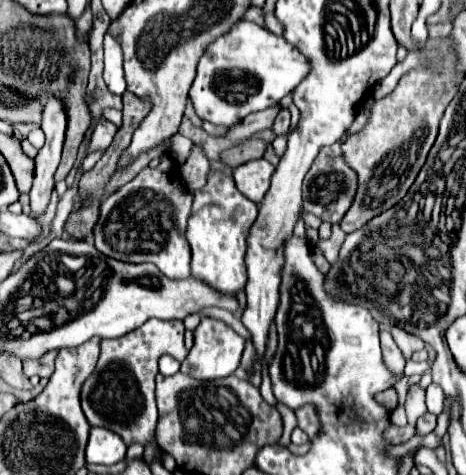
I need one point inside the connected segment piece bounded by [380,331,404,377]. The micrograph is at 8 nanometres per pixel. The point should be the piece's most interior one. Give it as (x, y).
(393, 358)

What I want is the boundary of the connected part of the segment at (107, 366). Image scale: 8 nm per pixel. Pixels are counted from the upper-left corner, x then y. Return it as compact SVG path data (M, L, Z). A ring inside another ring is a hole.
M150 319L120 339L104 339L96 373L84 381L80 391L80 405L88 423L92 427L112 429L122 437L126 445L142 443L146 447L150 443L156 443L154 433L158 409L154 399L154 377L158 375L158 357L164 353L172 355L180 363L186 359L188 349L184 347L182 321Z

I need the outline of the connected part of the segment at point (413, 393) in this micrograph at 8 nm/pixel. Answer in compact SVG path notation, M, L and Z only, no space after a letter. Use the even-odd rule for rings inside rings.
M420 385L410 387L408 397L406 397L406 417L408 423L416 423L416 419L426 413L426 405L424 405L424 389L420 389Z

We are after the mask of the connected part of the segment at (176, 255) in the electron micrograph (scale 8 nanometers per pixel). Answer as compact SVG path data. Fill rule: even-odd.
M163 154L156 169L142 169L128 185L122 185L102 201L100 219L94 227L96 249L100 253L130 263L150 261L170 279L190 277L190 245L184 233L192 209L192 193L172 171L178 169Z

